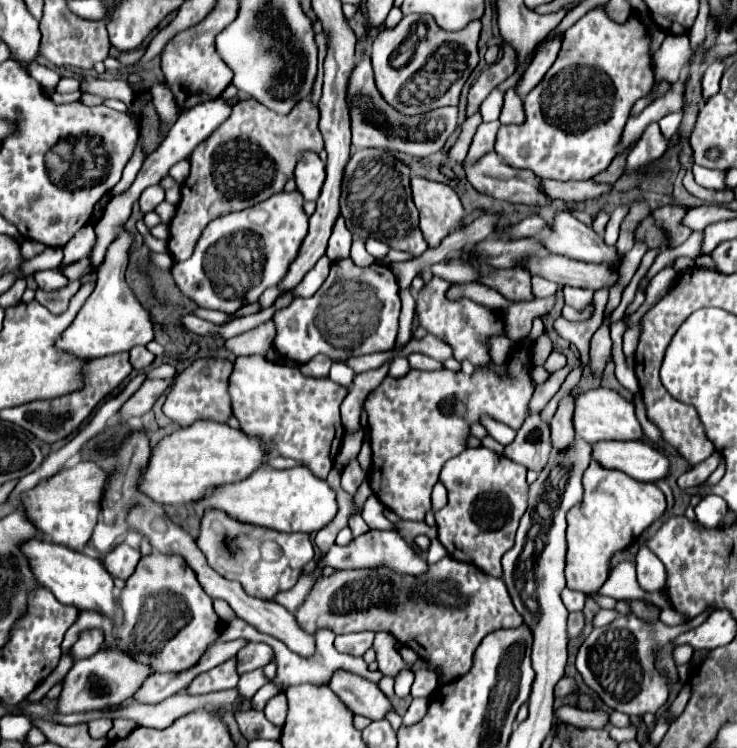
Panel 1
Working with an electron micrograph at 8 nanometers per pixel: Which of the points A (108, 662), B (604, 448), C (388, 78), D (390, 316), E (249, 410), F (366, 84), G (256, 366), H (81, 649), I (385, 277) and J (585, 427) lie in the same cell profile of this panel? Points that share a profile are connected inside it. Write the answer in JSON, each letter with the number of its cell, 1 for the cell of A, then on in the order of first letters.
{"A":1,"B":2,"C":3,"D":4,"E":5,"F":6,"G":5,"H":7,"I":4,"J":8}

